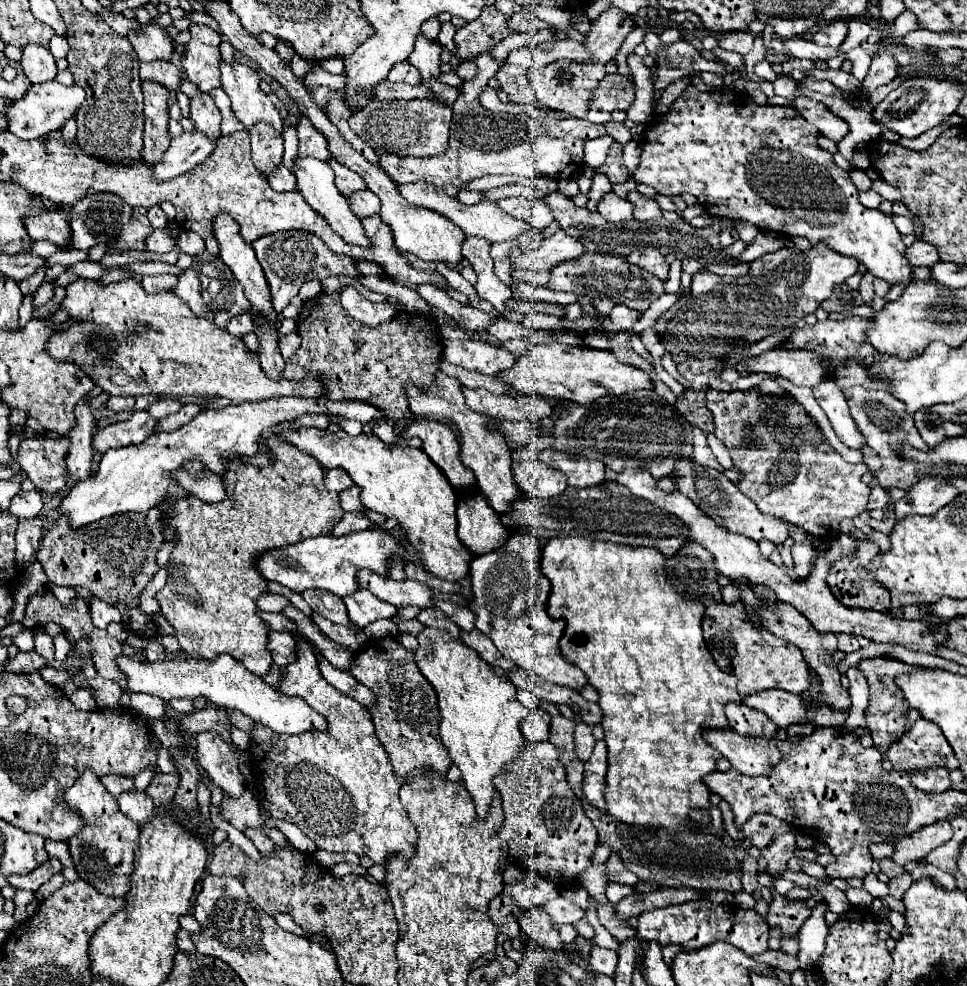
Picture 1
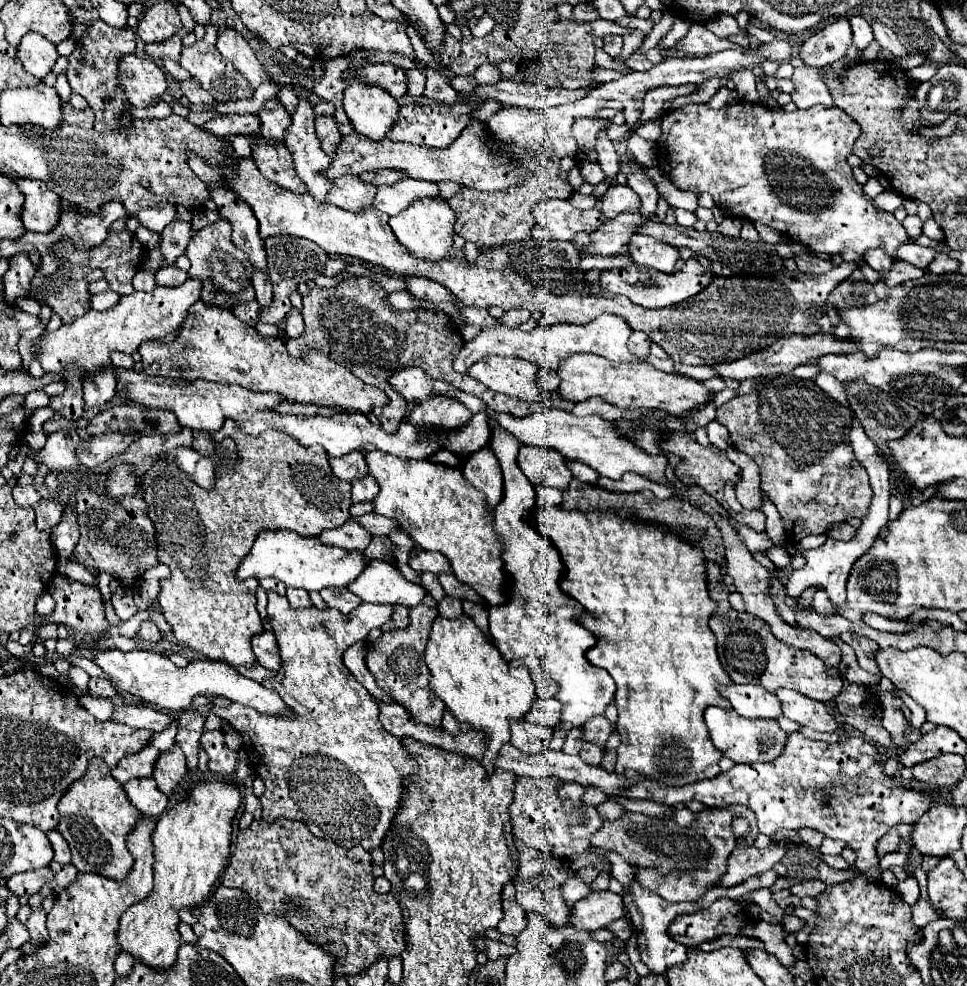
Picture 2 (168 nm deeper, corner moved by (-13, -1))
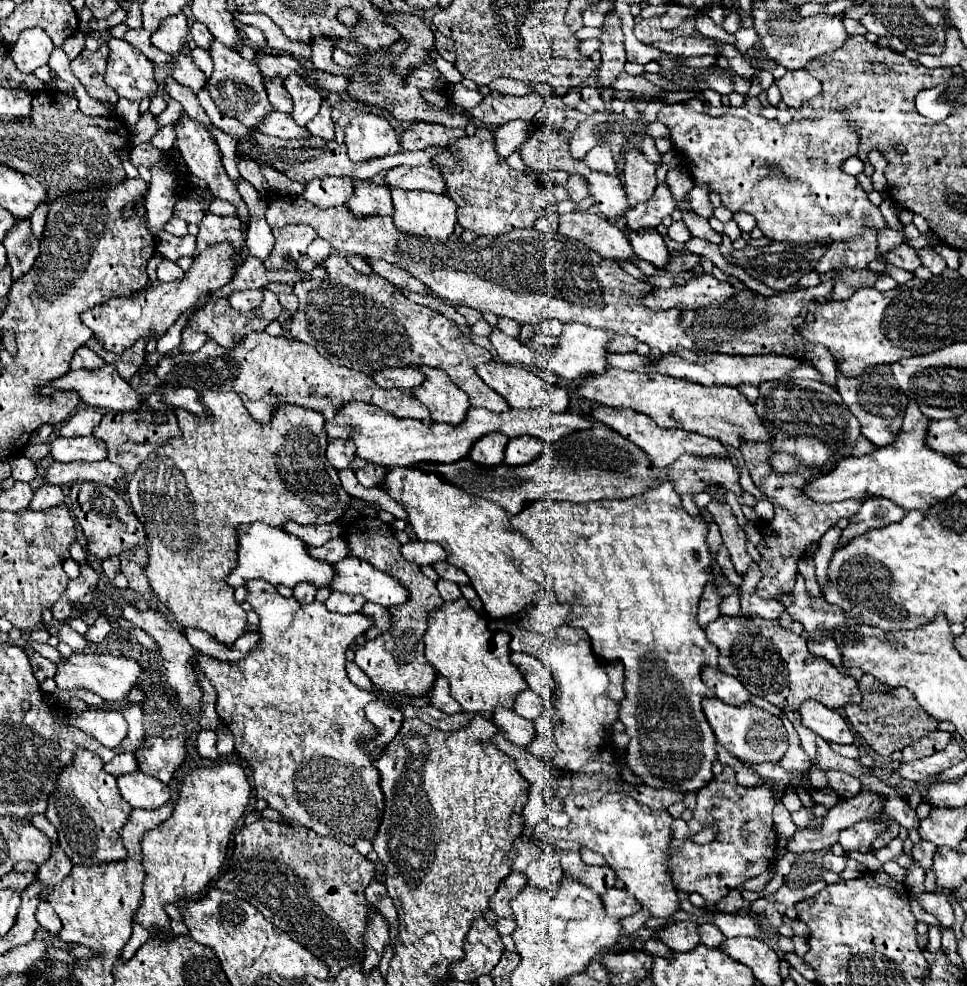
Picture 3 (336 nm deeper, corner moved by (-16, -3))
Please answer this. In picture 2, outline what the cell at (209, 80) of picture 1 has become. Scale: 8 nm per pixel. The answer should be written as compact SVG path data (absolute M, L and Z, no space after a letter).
M207 25L205 37L199 39L195 45L183 47L179 65L185 67L195 79L199 79L201 87L205 91L209 91L221 103L235 101L235 99L245 99L245 97L253 95L253 93L249 93L249 85L245 85L245 79L233 69L233 65L229 65L227 61L223 61L221 53L217 51L217 27L215 25Z

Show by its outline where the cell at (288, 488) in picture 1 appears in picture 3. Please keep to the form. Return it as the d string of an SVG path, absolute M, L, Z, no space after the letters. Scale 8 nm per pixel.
M202 391L200 393L200 401L208 409L206 419L198 419L196 415L188 413L182 407L176 407L174 409L174 413L178 417L178 427L180 427L182 435L180 437L174 437L174 439L168 439L164 445L160 445L158 451L152 451L148 455L148 459L144 463L140 463L138 471L132 475L132 481L128 481L128 485L130 485L128 495L130 495L132 509L134 509L136 517L140 519L140 523L144 525L146 535L148 535L148 563L144 567L144 573L146 573L150 585L152 585L152 591L168 607L170 617L178 625L180 623L188 623L188 627L200 627L200 629L208 631L210 635L214 635L216 639L220 639L222 643L228 643L228 647L230 647L238 639L240 633L246 633L246 627L248 627L244 609L234 601L234 589L224 583L224 575L228 575L228 571L232 571L232 567L236 567L236 533L234 533L234 529L238 525L254 523L254 521L262 521L262 523L268 523L272 527L280 527L286 521L296 521L300 525L334 523L348 509L348 501L352 497L342 489L340 479L338 479L338 471L328 463L328 459L324 455L326 445L328 445L328 437L324 433L326 419L324 419L322 413L312 411L312 409L304 409L304 407L298 407L298 405L278 405L276 411L272 413L270 423L264 423L262 425L262 423L256 423L250 417L250 413L246 411L246 407L242 405L241 398L234 392Z

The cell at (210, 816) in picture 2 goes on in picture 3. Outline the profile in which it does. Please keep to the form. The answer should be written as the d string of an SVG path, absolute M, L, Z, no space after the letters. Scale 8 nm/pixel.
M220 761L212 767L198 767L190 771L180 789L180 799L174 807L174 813L170 819L166 819L162 825L158 825L152 831L146 831L142 837L142 867L146 871L144 879L144 899L134 915L134 921L146 927L148 931L154 931L154 927L168 929L170 917L164 911L166 903L174 903L182 897L190 897L206 889L206 885L220 873L222 861L226 857L226 849L230 843L230 835L238 823L238 819L244 815L246 805L250 801L250 783L244 773L244 767L228 761Z

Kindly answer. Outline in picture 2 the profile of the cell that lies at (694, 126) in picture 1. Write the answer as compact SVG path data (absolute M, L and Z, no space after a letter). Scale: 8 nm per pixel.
M737 101L737 103L731 103L727 107L721 107L721 109L711 109L709 105L701 103L701 105L687 105L687 107L681 107L681 109L675 109L675 111L667 111L663 117L661 117L661 137L657 139L655 143L655 149L657 149L657 159L659 159L659 167L665 171L665 175L669 177L669 181L681 189L681 191L691 191L695 195L701 195L701 193L709 193L715 201L717 207L721 207L725 213L731 213L735 217L747 217L751 223L763 223L763 225L769 225L777 231L781 231L783 235L787 235L789 239L793 241L799 241L803 245L807 245L811 251L815 253L843 253L847 249L853 249L857 253L867 253L871 249L883 249L887 255L891 255L893 259L897 259L897 249L903 245L903 243L909 243L909 235L907 231L903 229L903 225L893 217L893 213L887 213L887 211L881 211L875 207L875 201L863 193L863 187L855 181L853 173L851 173L851 167L847 163L847 155L851 155L853 151L853 143L855 139L859 137L861 129L857 125L857 121L853 121L843 109L839 107L833 107L833 109L825 109L821 105L815 105L807 111L801 111L801 109L795 109L795 111L783 111L783 109L769 109L769 107L763 107L759 103L747 103L747 101Z

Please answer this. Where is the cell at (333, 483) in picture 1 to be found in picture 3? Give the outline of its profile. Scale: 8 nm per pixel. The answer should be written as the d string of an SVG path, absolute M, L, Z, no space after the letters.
M332 439L328 443L328 451L326 457L332 463L334 469L346 469L350 465L350 461L354 459L354 441L352 439Z

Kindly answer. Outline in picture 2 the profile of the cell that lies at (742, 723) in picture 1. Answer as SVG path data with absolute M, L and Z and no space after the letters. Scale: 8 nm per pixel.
M731 685L721 689L733 709L747 719L779 719L783 715L781 701L775 693L761 689L761 685Z

